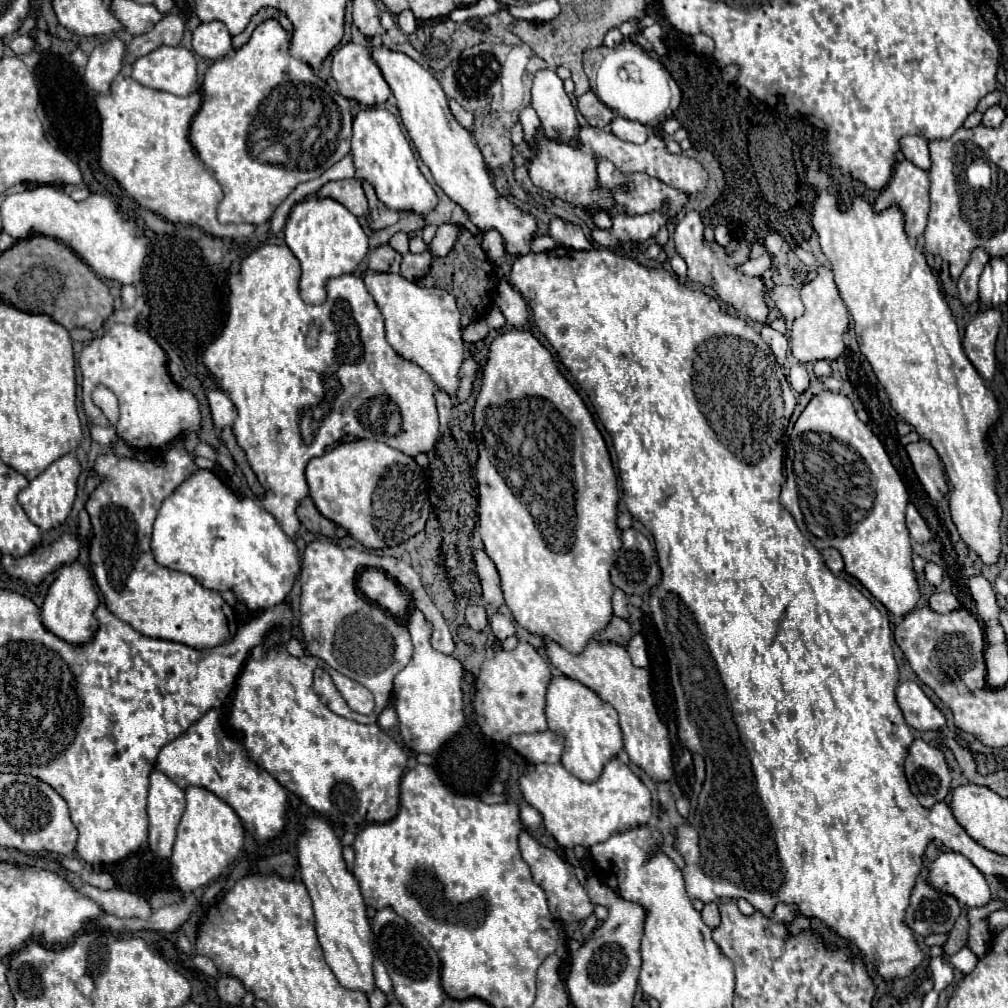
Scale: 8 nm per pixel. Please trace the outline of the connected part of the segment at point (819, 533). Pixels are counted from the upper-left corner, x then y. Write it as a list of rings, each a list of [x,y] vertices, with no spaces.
[[[822,391],[808,403],[790,435],[784,467],[786,481],[782,483],[780,503],[794,517],[802,535],[814,547],[838,549],[844,557],[846,573],[856,577],[890,613],[898,617],[910,613],[920,599],[920,589],[912,567],[910,533],[904,523],[908,491],[884,445],[872,429],[856,417],[852,401],[846,395]]]

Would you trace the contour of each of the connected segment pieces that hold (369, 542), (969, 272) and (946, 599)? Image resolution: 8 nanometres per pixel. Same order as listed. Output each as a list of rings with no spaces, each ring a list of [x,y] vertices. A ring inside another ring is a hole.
[[[348,441],[340,443],[324,455],[310,459],[306,467],[306,481],[310,487],[310,497],[314,499],[316,509],[330,521],[344,527],[356,541],[360,541],[368,549],[384,549],[394,547],[424,529],[424,523],[430,513],[428,499],[428,483],[422,467],[408,455],[398,449],[392,449],[380,441]]]
[[[976,249],[972,253],[972,259],[970,259],[968,267],[960,275],[960,279],[958,279],[958,297],[960,297],[964,307],[972,305],[978,299],[978,279],[980,279],[980,273],[982,273],[984,265],[988,263],[988,259],[990,257],[982,249]]]
[[[936,591],[936,593],[930,597],[930,609],[934,609],[936,613],[950,613],[950,611],[960,609],[960,601],[956,599],[954,593]]]

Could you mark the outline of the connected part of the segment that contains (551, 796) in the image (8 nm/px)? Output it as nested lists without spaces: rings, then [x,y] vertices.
[[[616,757],[604,767],[602,777],[596,783],[576,779],[560,763],[540,763],[534,771],[520,777],[520,789],[524,799],[544,815],[546,831],[566,849],[572,849],[574,845],[592,847],[596,843],[604,843],[616,833],[646,825],[652,815],[650,791],[630,771],[630,767],[620,763]]]

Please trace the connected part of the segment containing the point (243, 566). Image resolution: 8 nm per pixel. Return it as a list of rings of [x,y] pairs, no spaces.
[[[206,469],[188,477],[160,507],[154,521],[152,551],[160,565],[192,575],[202,587],[212,591],[230,589],[248,611],[266,611],[276,607],[290,593],[300,571],[300,551],[296,541],[282,531],[278,521],[256,501],[236,497],[220,479]]]

